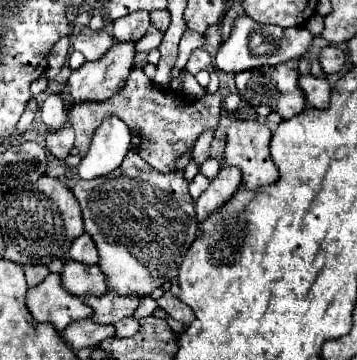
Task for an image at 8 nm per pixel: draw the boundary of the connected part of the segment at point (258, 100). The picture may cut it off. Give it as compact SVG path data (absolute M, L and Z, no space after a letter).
M290 60L278 66L266 68L252 68L246 72L236 74L236 88L250 106L270 106L274 112L280 114L282 120L290 120L298 112L306 108L306 96L302 96L302 88L298 88L298 60Z

